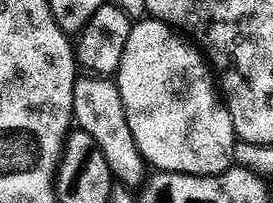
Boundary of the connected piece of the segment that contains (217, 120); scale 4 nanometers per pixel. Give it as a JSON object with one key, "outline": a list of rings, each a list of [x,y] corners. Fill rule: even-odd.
{"outline":[[[151,17],[133,22],[133,31],[123,50],[121,66],[115,73],[115,85],[121,94],[135,144],[150,167],[158,166],[158,171],[170,174],[212,176],[224,174],[234,165],[233,145],[238,145],[239,139],[233,130],[229,108],[219,97],[214,71],[204,53],[186,41],[172,26]]]}

